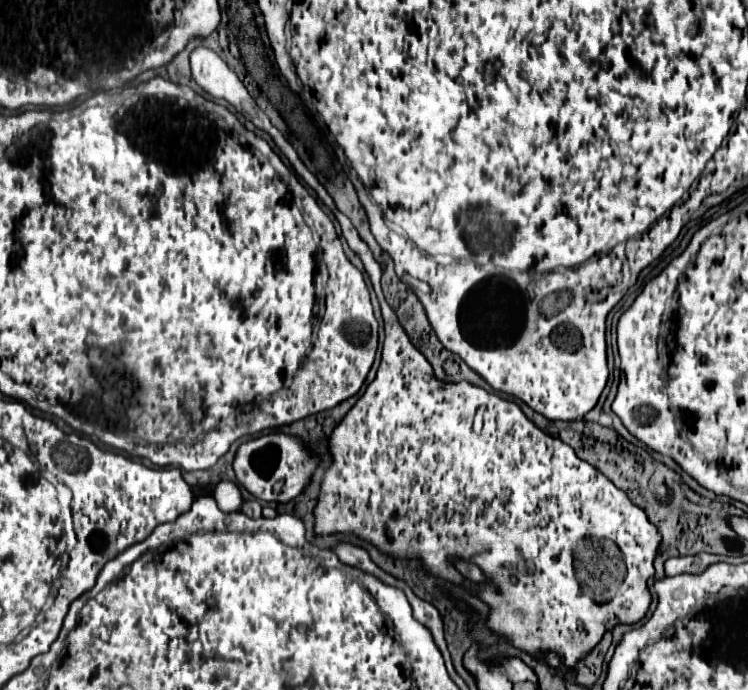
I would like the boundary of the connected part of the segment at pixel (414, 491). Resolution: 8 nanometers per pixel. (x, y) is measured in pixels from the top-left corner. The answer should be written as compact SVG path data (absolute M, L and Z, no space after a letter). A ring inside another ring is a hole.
M204 45L196 47L196 49L190 53L190 65L192 65L192 71L194 71L194 75L192 75L194 81L196 81L206 93L210 93L212 97L216 97L216 99L222 97L222 99L226 99L228 103L232 103L232 105L234 105L238 111L242 111L258 129L264 129L266 133L270 133L270 137L274 139L274 143L278 145L278 149L280 149L280 151L288 157L288 161L292 163L294 171L318 193L318 197L322 199L322 203L324 203L328 209L336 211L336 219L338 219L338 223L340 223L340 227L342 227L342 235L344 235L344 239L348 241L350 249L362 259L364 269L366 269L366 273L370 275L370 281L372 281L374 291L378 293L378 299L380 299L380 305L382 305L382 317L384 317L384 329L386 329L386 341L384 341L382 361L380 361L376 379L368 385L368 389L364 391L364 395L362 395L362 397L358 399L358 403L350 409L350 413L340 421L340 425L334 429L334 433L332 433L332 437L330 437L330 451L332 451L332 455L334 455L334 463L332 463L332 467L328 469L328 473L324 475L322 491L320 491L320 501L318 501L318 507L316 507L316 511L314 511L314 515L316 515L316 533L318 533L318 535L326 535L326 533L336 533L336 531L338 531L338 533L354 531L356 535L360 535L362 539L370 541L370 543L376 545L380 551L384 551L384 553L388 553L388 555L392 555L392 557L420 557L422 563L424 563L424 567L426 567L430 573L434 573L434 575L438 575L438 577L444 577L444 579L448 579L448 581L454 581L454 583L462 583L462 585L470 587L472 591L476 591L476 593L480 595L480 599L486 601L486 603L492 607L492 609L490 609L488 627L490 627L492 631L500 633L500 635L506 635L506 637L514 643L514 647L520 647L520 649L528 651L530 655L540 657L540 659L542 659L546 665L550 665L550 667L560 667L560 657L566 659L566 665L568 665L568 667L574 667L588 651L592 651L592 649L598 645L598 641L602 639L602 635L604 635L608 629L612 629L616 623L636 623L636 621L640 621L642 615L648 611L648 605L651 603L652 597L646 583L648 583L649 579L654 577L655 568L652 567L652 561L655 560L656 551L658 551L658 545L660 545L660 533L658 533L658 529L648 521L646 513L644 513L640 507L636 507L636 505L628 499L628 495L626 495L624 491L620 491L610 479L606 479L596 467L592 467L592 465L588 465L586 461L578 459L576 453L574 453L566 443L562 443L560 439L550 437L550 435L546 435L544 431L540 431L540 429L522 413L522 409L520 409L514 401L502 399L502 397L498 397L498 395L494 395L494 393L486 393L484 389L480 389L480 387L476 387L476 385L472 385L472 383L466 383L466 381L460 381L460 383L444 383L444 381L438 381L436 375L434 375L434 371L432 371L432 365L430 365L428 359L410 343L408 335L406 335L404 329L398 325L396 313L390 309L390 305L388 305L386 299L382 297L382 289L380 289L380 275L382 275L382 269L380 269L378 261L374 259L372 251L370 251L368 245L360 239L360 235L356 233L352 221L348 221L348 217L342 215L342 213L336 209L336 205L332 205L332 197L328 197L326 189L320 185L320 181L316 179L316 175L314 175L312 171L308 171L308 167L300 161L300 157L296 155L296 151L292 149L292 145L288 143L288 139L284 137L284 133L280 133L280 131L270 123L270 117L256 105L256 101L254 101L252 95L248 93L248 89L246 89L244 83L240 81L240 77L238 77L238 75L226 65L226 61L224 61L218 53L214 53L210 47L204 47ZM482 405L486 407L486 409L484 409L484 429L480 431L478 437L474 437L474 431L472 431L474 413L476 413L478 407L482 407ZM448 557L462 557L462 559L466 559L466 561L470 561L470 563L476 563L476 565L484 571L484 575L490 579L490 583L488 583L488 585L472 585L472 583L468 583L464 577L458 575L458 571L454 569L454 565L452 565L452 561L450 561ZM604 567L606 567L606 571L608 571L610 575L614 575L612 579L616 579L616 581L608 581L608 585L606 585L604 589L600 589L600 581L606 581L606 579L602 579L602 577L604 577ZM582 591L588 591L588 593L598 593L598 591L600 591L600 593L606 593L606 597L598 595L598 601L594 601L590 595L584 595Z

